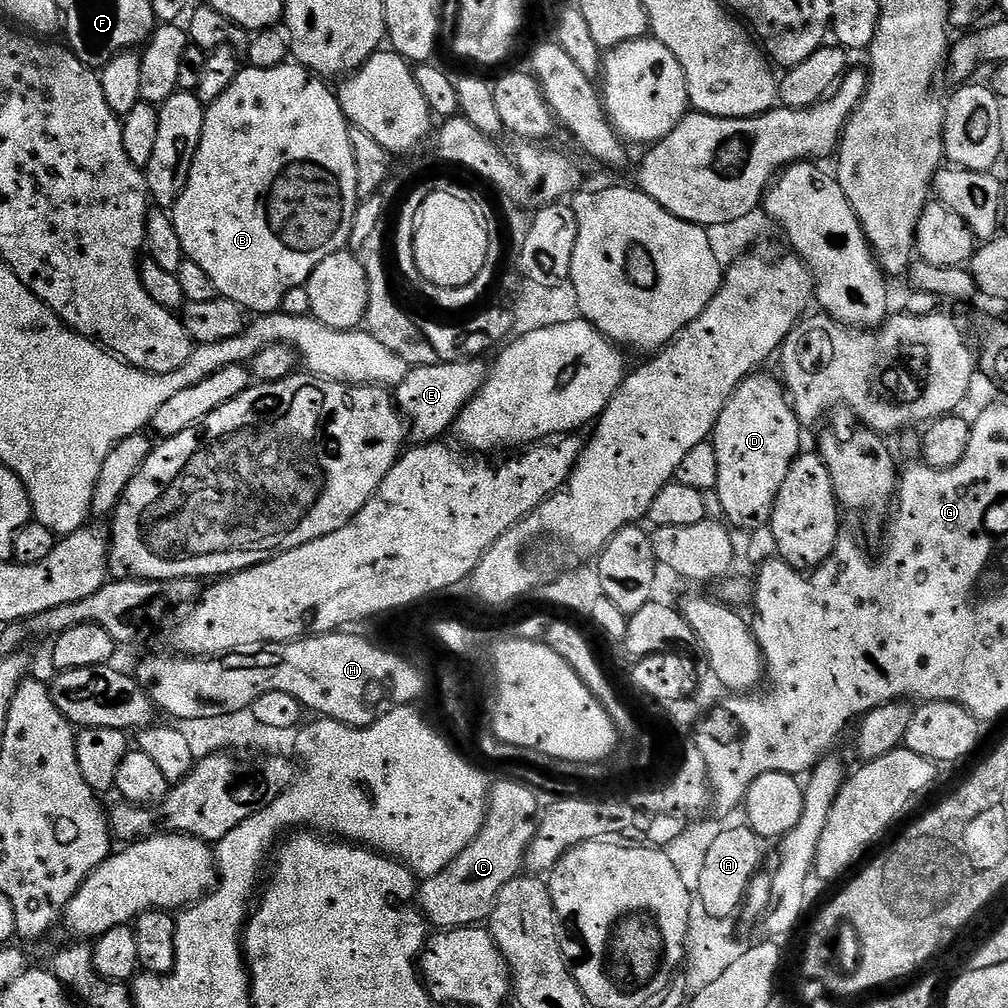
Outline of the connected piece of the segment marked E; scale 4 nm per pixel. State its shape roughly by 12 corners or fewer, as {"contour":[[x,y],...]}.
{"contour":[[483,359],[411,367],[394,390],[416,442],[455,425]]}

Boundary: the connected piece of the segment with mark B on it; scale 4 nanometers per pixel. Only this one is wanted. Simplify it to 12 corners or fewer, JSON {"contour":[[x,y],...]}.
{"contour":[[295,62],[207,105],[185,257],[280,311],[352,239],[337,93]]}

